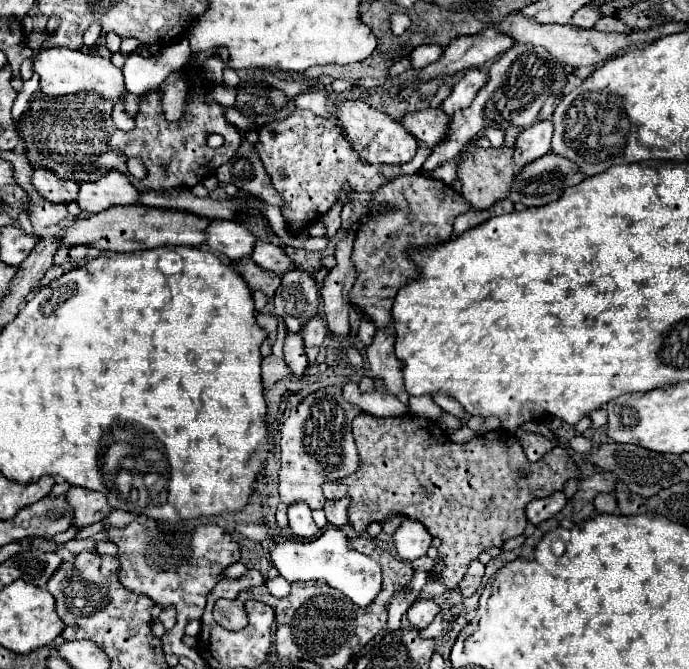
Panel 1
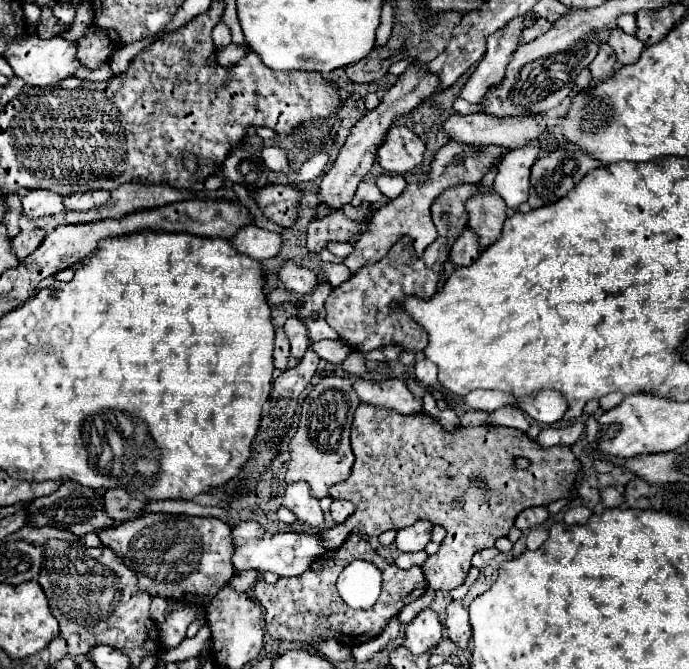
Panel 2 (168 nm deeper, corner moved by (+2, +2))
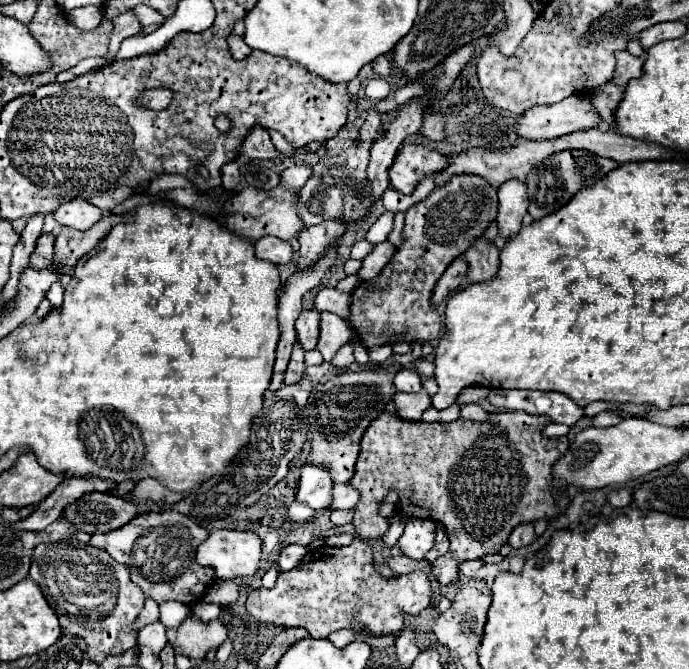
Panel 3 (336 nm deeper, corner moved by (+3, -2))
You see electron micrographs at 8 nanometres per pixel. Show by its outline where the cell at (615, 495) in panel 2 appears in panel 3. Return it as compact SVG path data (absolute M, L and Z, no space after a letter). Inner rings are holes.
M626 488L612 490L612 492L610 492L610 496L608 496L608 502L610 502L614 508L630 506L630 504L632 504L632 492L630 492L630 490L626 490Z

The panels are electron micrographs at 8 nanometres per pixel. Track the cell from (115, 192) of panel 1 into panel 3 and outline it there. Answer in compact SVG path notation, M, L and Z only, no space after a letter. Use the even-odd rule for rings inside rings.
M72 200L62 204L54 212L54 220L62 226L74 228L74 230L88 230L92 224L96 224L102 218L102 210L84 202L84 200Z

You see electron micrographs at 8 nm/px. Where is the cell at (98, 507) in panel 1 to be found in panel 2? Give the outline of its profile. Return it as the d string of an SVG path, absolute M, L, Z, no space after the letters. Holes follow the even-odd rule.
M107 490L103 494L105 512L109 512L109 518L113 518L117 524L137 518L137 512L145 506L145 500L129 496L125 490Z

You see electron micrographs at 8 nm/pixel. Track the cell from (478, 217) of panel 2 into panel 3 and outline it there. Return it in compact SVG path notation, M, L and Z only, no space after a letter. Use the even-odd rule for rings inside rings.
M482 238L464 254L464 260L468 262L468 284L492 280L500 266L498 248Z

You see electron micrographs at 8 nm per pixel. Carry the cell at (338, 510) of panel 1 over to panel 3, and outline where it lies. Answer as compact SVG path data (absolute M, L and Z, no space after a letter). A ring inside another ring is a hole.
M334 510L330 514L330 520L334 526L346 526L352 522L352 516L354 516L354 510Z

